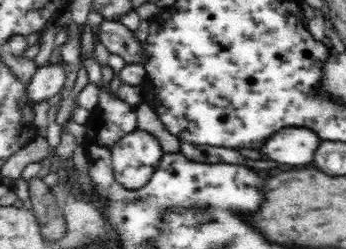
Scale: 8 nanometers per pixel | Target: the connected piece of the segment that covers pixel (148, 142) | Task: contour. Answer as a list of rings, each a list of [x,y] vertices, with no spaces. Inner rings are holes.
[[[137,129],[123,136],[111,154],[114,178],[126,188],[144,186],[159,165],[164,150],[160,143],[145,130]]]

